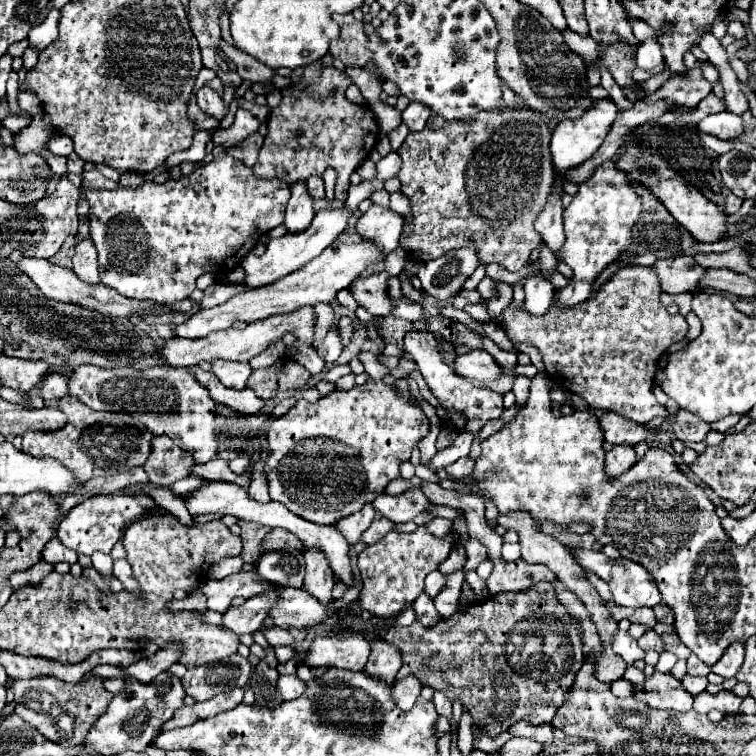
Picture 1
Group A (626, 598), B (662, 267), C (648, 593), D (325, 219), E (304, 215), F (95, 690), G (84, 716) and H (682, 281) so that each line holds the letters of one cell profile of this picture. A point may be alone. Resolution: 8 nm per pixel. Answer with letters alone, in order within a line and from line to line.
A C
B H
D
E
F G

